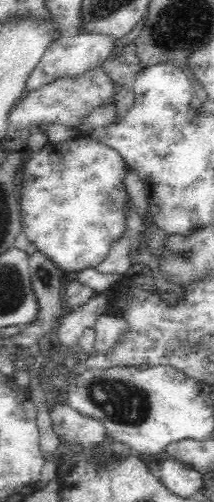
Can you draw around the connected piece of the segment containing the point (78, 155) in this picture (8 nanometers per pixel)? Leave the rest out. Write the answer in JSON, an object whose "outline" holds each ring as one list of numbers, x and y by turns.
{"outline":[[68,139,62,143,48,141,42,151,30,155,30,159,18,171,18,195,20,195,20,219,22,231,50,261,54,261,66,273,78,273,96,269,112,251,114,243,122,241,130,233,130,215,134,205,126,189,126,177,130,173,124,157,90,139]]}

